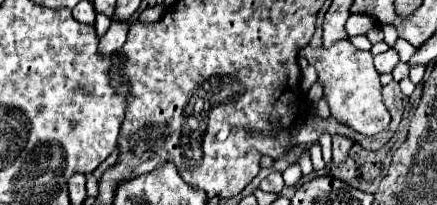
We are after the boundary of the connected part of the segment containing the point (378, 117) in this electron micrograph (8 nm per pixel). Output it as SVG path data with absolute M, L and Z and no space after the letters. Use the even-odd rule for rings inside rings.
M343 40L337 42L333 48L311 48L307 45L298 54L307 58L307 62L317 70L319 82L323 84L323 98L331 106L331 116L335 116L339 122L349 124L353 130L369 136L387 128L391 118L381 100L379 72L373 66L371 52L357 50L349 40Z

